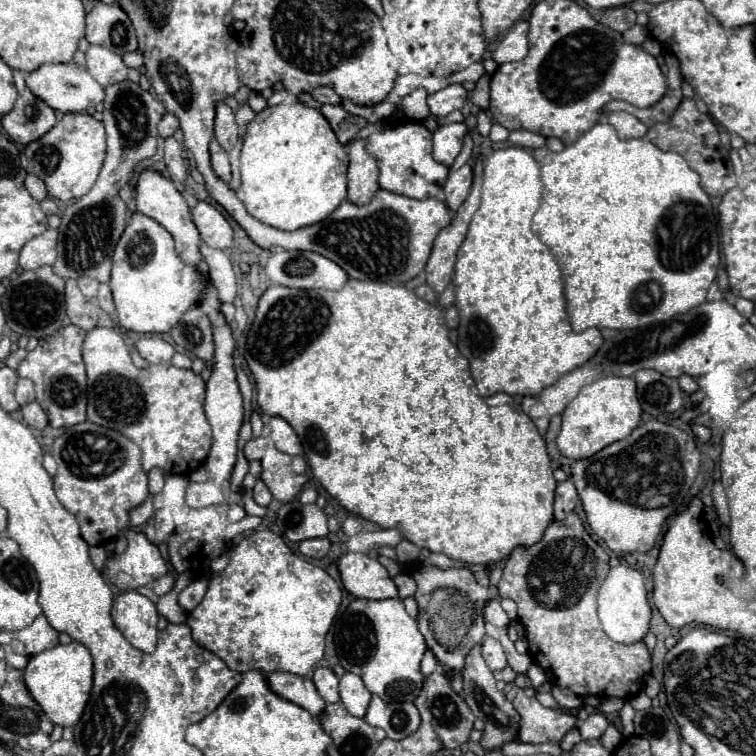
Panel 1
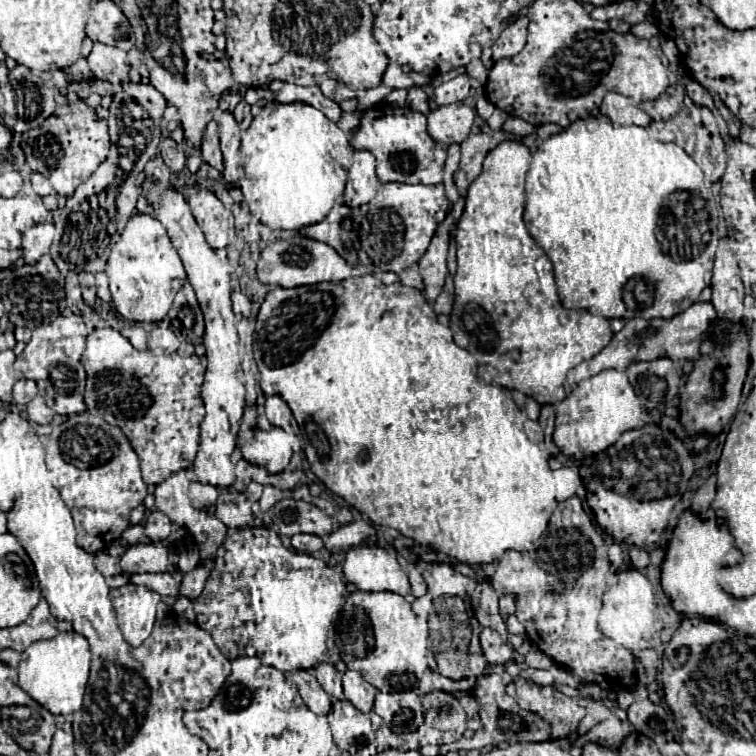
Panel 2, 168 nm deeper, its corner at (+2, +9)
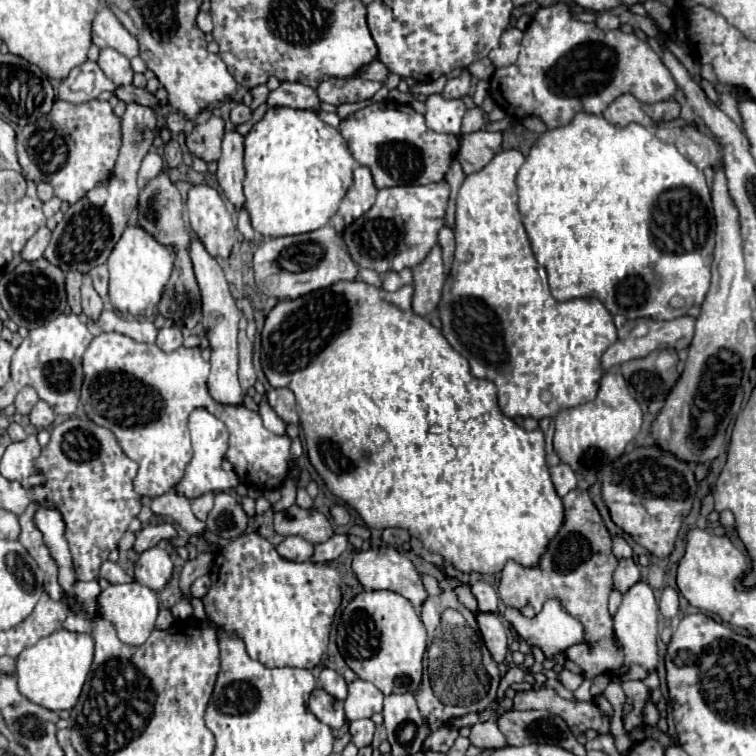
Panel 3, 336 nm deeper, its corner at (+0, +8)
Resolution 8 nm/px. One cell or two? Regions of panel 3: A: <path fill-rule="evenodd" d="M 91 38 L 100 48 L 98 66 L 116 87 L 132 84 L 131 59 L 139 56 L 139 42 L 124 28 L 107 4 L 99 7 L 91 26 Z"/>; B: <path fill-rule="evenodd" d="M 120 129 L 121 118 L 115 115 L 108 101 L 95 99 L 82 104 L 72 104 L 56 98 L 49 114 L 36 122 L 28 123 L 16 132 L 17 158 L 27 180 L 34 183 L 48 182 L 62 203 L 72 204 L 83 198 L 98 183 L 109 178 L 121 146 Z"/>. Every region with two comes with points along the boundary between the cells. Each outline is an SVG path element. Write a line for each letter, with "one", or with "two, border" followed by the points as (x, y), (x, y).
A: two, border (100, 49), (109, 46), (130, 59)
B: one

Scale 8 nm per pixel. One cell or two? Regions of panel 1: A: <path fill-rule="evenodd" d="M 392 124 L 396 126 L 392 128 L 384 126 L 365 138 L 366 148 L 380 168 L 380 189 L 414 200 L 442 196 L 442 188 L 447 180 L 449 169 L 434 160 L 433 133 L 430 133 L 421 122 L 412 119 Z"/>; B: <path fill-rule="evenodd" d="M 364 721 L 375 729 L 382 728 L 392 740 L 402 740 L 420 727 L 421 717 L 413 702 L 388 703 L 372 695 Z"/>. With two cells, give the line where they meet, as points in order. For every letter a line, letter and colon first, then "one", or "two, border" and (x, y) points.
A: one
B: one

